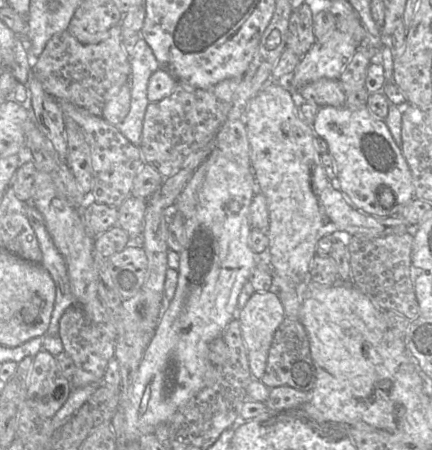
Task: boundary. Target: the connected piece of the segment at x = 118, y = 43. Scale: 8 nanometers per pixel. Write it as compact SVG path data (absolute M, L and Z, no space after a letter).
M121 25L112 27L107 38L98 44L82 44L69 30L53 35L32 70L44 91L56 100L83 108L102 107L124 84L130 82L130 56L122 45Z

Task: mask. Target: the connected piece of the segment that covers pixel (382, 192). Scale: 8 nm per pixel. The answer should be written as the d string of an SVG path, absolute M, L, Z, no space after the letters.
M366 105L359 109L350 109L346 106L341 108L321 107L317 112L312 129L316 136L327 143L328 154L335 162L341 191L352 207L377 217L400 216L402 210L413 199L416 199L413 177L401 149L396 145L385 122L374 117Z

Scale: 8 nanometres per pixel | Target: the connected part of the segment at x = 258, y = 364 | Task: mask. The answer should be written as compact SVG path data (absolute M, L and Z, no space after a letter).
M255 292L244 308L238 310L236 317L239 319L241 333L247 348L251 373L253 378L260 380L265 373L274 334L286 317L284 307L274 292Z

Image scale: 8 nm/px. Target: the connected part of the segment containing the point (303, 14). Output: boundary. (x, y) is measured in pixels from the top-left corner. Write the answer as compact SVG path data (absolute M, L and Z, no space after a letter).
M306 3L293 10L289 18L286 49L302 57L315 43L313 13Z

